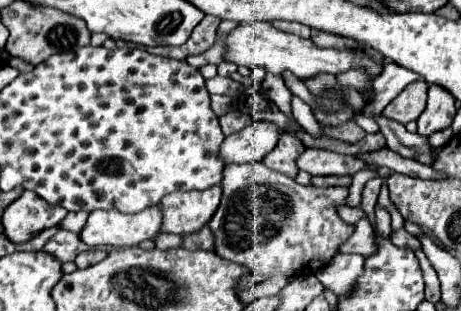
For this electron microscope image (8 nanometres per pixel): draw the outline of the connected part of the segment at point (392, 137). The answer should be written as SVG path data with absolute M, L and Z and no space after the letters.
M376 115L374 117L380 125L380 133L386 137L386 147L392 149L394 153L402 155L402 157L410 157L416 159L424 165L432 165L434 163L434 149L428 143L426 137L418 135L418 133L408 133L404 125L386 119L384 115Z

